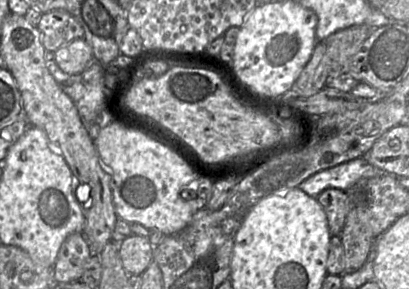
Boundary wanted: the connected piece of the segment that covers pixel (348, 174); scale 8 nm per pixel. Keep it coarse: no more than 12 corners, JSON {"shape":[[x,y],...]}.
{"shape":[[358,157],[320,170],[298,187],[316,198],[388,174]]}

